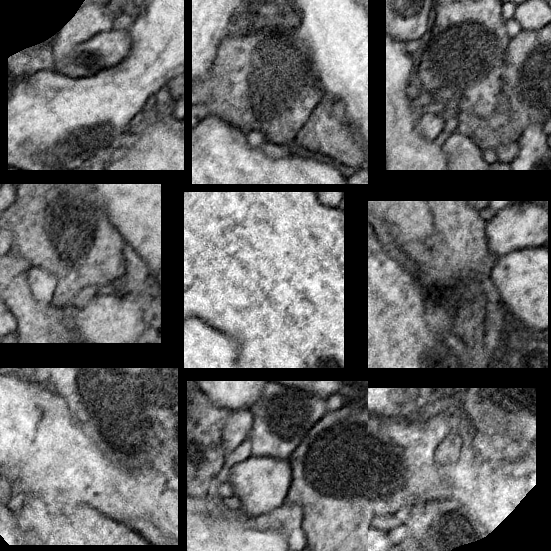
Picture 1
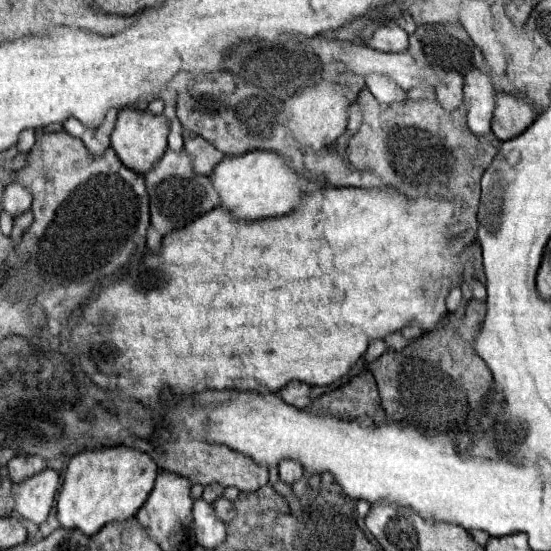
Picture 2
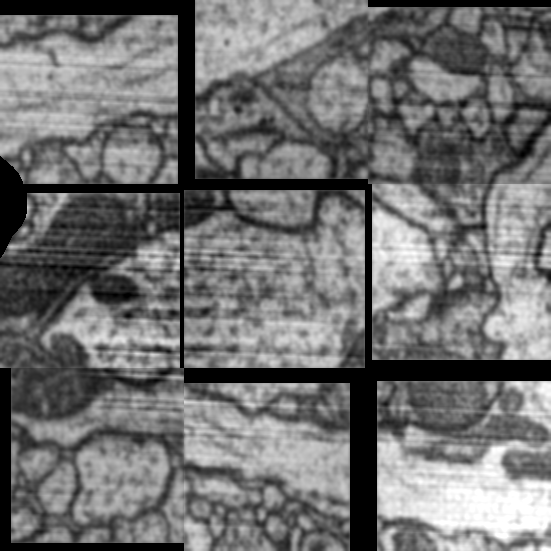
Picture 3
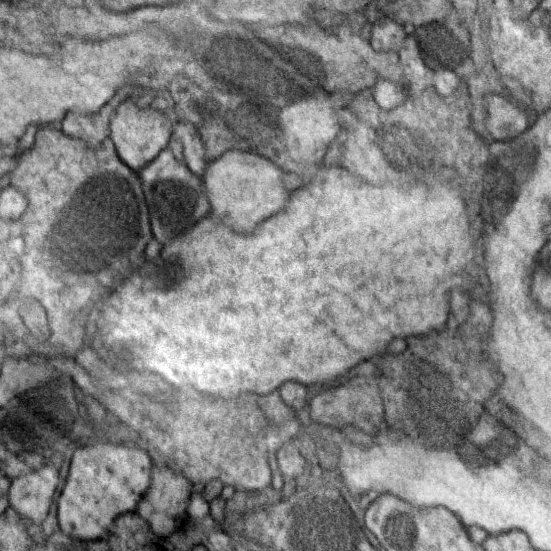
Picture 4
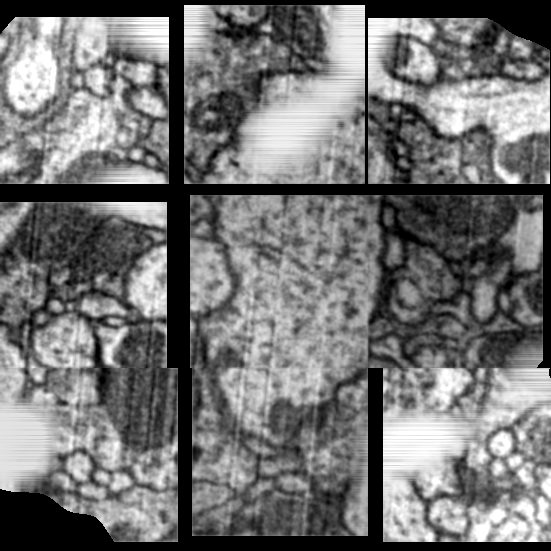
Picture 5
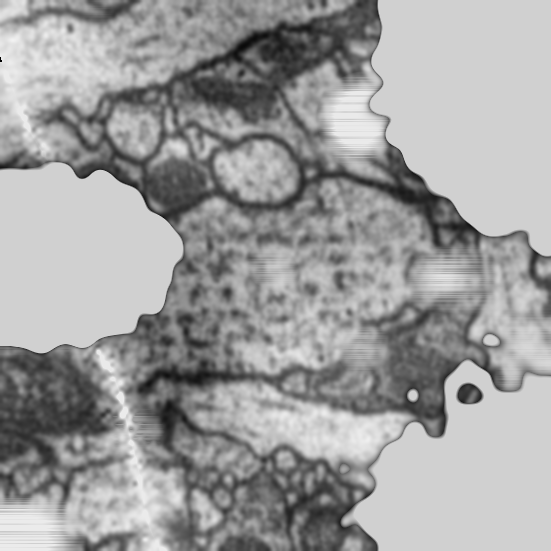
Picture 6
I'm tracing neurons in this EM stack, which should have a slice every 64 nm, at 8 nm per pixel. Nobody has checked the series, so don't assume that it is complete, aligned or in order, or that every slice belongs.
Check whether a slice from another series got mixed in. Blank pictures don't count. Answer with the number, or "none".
none

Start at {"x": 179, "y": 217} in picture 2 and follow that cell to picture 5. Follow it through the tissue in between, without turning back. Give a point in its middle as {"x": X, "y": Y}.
{"x": 150, "y": 348}

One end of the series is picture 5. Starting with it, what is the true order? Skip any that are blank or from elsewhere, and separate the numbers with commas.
5, 4, 1, 2, 6, 3

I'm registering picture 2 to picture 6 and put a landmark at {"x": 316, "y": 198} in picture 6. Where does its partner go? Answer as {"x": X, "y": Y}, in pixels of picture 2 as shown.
{"x": 321, "y": 211}

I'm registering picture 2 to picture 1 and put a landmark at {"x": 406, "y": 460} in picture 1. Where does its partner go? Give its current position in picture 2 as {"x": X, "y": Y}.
{"x": 55, "y": 280}

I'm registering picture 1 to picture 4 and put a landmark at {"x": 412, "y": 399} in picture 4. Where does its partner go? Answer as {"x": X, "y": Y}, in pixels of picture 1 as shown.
{"x": 289, "y": 91}

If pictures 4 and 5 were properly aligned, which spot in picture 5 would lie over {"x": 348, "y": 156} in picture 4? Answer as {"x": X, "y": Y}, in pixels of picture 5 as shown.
{"x": 203, "y": 159}

